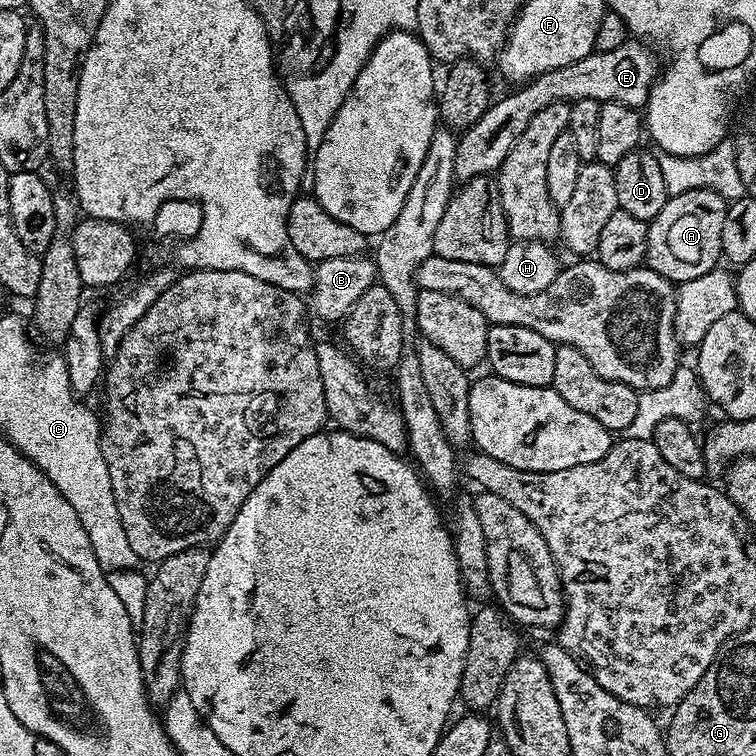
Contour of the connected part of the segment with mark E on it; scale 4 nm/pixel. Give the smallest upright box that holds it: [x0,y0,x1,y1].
[454,42,658,182]

